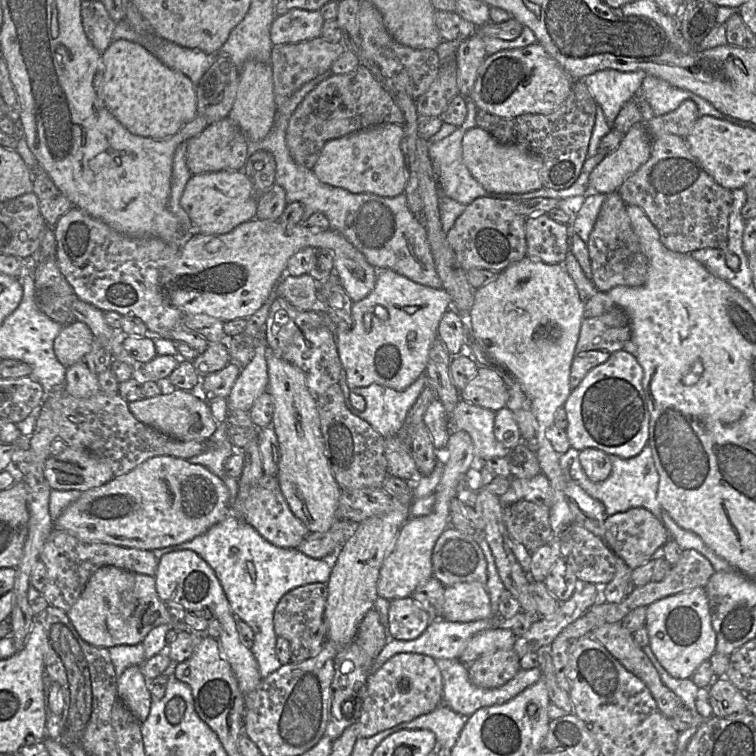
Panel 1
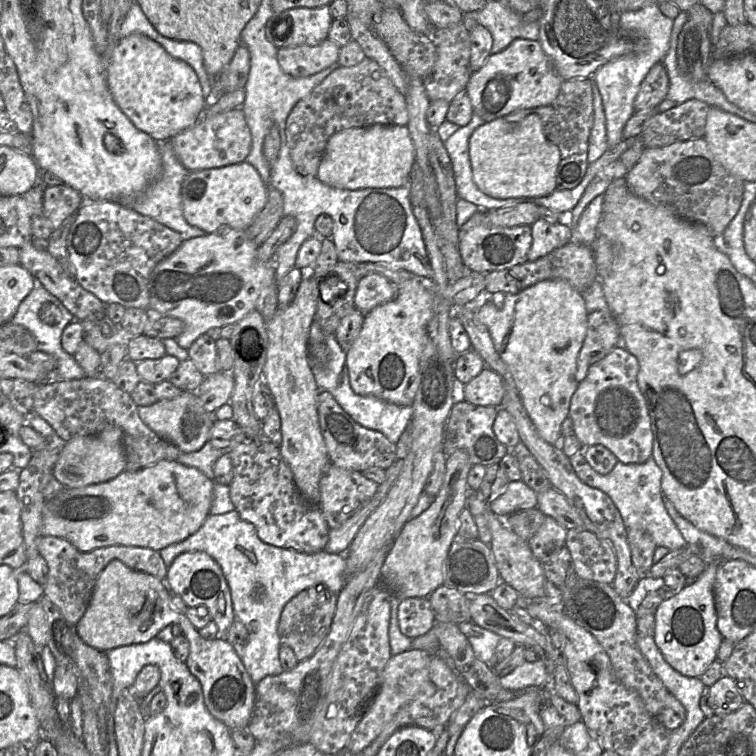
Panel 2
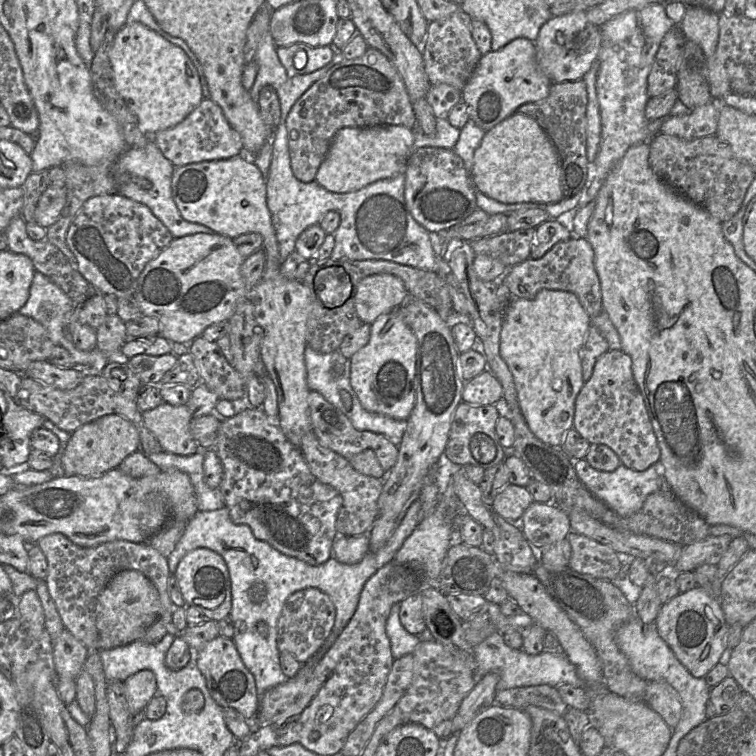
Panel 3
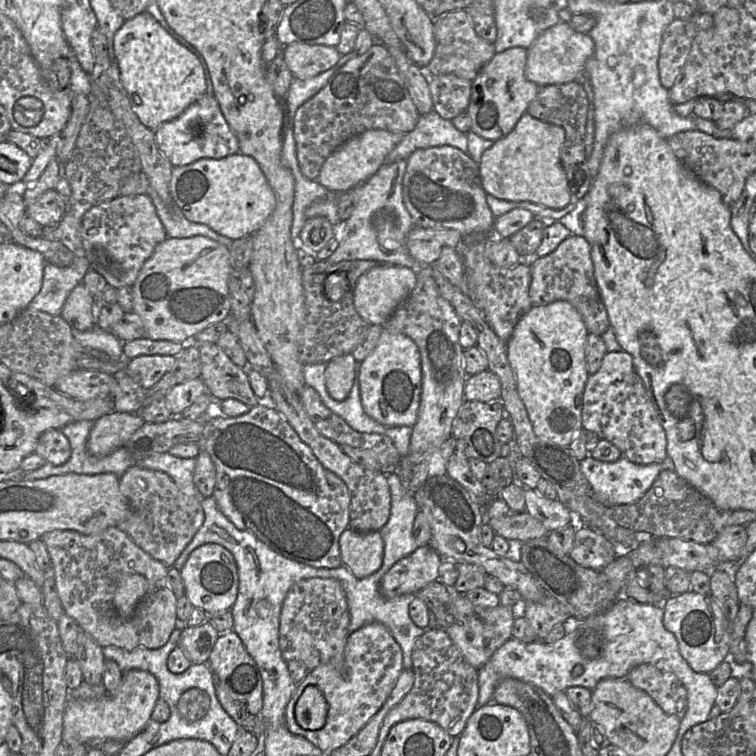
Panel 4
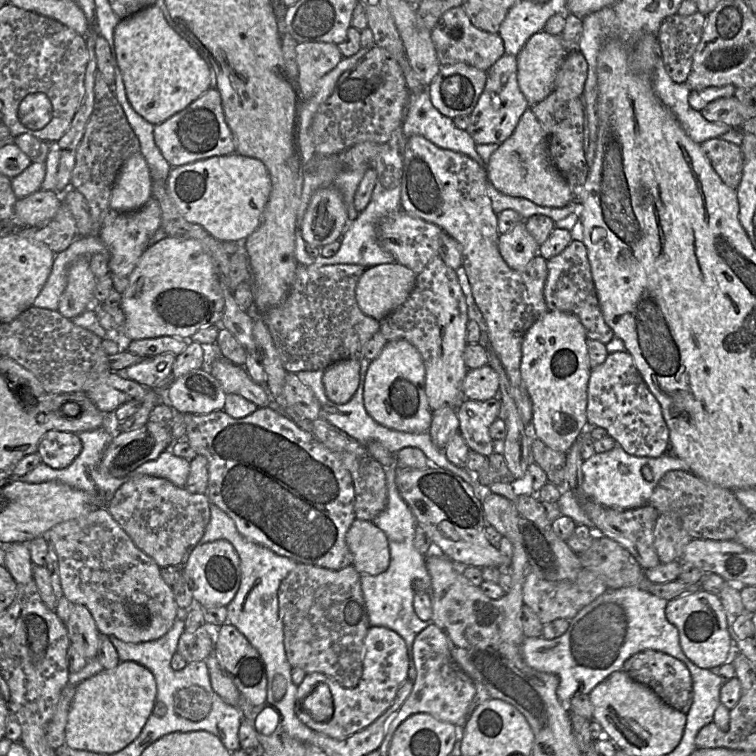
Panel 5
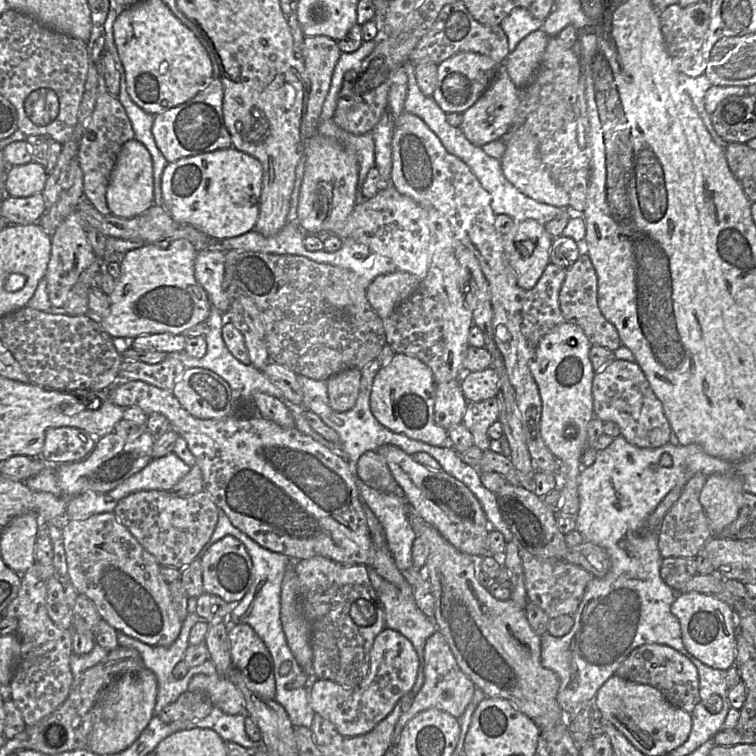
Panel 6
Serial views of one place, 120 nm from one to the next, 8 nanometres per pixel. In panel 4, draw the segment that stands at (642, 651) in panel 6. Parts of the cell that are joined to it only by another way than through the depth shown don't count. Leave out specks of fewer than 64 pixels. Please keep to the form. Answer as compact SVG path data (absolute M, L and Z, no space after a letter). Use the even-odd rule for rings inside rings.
M641 664L629 672L627 679L634 687L645 691L665 713L680 719L685 715L687 690L673 673L652 664Z

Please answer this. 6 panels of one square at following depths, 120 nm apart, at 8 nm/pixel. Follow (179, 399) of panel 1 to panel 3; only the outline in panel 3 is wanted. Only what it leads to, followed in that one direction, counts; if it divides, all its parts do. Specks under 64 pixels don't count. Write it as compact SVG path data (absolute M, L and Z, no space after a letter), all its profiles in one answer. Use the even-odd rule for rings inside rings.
M163 402L154 409L142 412L142 418L164 452L188 456L200 450L190 430L193 417L186 404L175 406Z

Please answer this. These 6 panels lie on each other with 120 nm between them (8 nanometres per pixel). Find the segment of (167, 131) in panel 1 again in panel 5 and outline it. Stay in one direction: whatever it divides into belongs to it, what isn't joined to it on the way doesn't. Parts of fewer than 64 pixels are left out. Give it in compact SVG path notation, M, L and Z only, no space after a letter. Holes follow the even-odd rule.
M155 4L142 9L141 11L129 16L126 19L121 19L114 29L113 40L116 50L117 61L122 73L128 101L138 114L140 114L145 120L153 125L158 125L176 114L177 112L185 109L189 104L198 99L210 88L210 72L205 60L196 50L197 45L190 38L190 36L188 36L175 22L168 23L161 9L158 8Z

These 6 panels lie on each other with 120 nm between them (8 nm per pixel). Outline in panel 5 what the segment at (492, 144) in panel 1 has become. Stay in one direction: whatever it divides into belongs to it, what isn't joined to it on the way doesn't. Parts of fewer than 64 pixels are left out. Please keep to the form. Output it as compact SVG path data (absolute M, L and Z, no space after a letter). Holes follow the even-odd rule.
M530 107L513 134L492 153L485 168L488 181L505 195L525 198L543 207L561 208L571 203L570 186L551 162L546 133Z

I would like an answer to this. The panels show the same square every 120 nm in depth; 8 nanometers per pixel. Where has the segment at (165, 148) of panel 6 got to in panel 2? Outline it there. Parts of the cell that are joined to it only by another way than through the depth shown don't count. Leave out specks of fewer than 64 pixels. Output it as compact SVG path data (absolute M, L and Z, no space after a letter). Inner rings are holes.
M232 109L220 114L200 113L198 121L171 139L174 153L189 171L224 167L244 162L251 148L251 134L243 110Z

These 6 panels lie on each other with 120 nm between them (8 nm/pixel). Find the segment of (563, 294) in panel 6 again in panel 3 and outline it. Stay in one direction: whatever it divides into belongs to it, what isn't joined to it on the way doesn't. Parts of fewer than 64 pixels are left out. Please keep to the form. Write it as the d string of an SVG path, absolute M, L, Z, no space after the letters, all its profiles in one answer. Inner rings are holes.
M586 238L556 243L540 259L528 258L511 267L500 282L509 288L513 298L533 299L541 290L560 290L575 294L590 318L603 311L600 281L594 265L594 251Z

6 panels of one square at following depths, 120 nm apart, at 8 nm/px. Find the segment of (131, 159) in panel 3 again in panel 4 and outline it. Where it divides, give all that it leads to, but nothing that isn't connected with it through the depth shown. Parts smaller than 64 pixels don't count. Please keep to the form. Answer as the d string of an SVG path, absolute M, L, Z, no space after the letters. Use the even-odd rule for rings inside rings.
M151 186L148 187L146 194L151 198L168 237L188 238L201 235L215 240L229 249L232 246L234 240L219 234L206 224L189 221L175 202L173 205L166 205Z

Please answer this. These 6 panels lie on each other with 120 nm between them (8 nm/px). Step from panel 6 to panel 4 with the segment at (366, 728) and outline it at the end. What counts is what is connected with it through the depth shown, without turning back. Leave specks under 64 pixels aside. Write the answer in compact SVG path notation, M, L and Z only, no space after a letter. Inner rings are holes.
M378 622L364 625L347 637L343 668L324 664L297 683L285 709L287 729L330 753L346 744L379 711L403 669L401 647L390 631Z

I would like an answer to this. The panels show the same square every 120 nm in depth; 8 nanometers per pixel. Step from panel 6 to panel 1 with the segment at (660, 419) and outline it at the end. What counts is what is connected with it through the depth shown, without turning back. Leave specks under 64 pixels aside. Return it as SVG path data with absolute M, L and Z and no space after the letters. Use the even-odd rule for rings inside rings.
M624 349L614 352L604 363L592 368L572 390L564 403L567 414L567 437L572 448L582 451L596 448L623 459L637 456L648 444L649 411L642 388L643 370L636 357Z

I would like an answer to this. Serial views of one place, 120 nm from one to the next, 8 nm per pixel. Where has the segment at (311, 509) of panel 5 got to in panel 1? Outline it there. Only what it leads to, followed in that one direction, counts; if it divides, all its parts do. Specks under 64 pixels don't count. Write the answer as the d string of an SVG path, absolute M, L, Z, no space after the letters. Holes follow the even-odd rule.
M264 474L251 488L243 503L243 519L268 542L281 548L296 549L310 533L304 523L289 508L279 486L277 476Z

